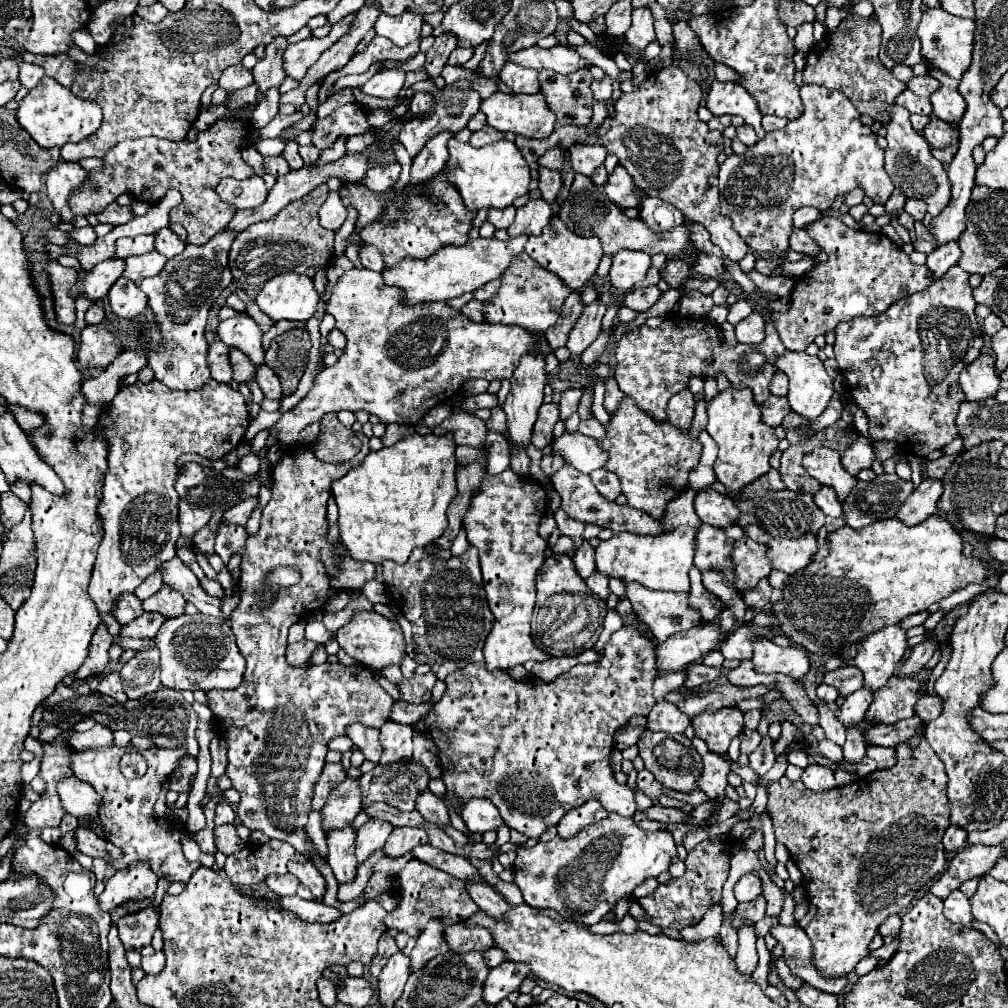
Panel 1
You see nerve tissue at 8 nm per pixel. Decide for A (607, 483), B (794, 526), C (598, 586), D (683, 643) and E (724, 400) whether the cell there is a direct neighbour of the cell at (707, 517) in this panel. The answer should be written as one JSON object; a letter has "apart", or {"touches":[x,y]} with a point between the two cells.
{"A":"apart","B":{"touches":[738,510]},"C":"apart","D":"apart","E":{"touches":[728,497]}}

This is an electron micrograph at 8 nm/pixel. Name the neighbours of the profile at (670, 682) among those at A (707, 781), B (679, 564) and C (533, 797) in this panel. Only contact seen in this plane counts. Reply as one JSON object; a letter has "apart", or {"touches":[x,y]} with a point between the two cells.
{"A":"apart","B":"apart","C":{"touches":[652,689]}}

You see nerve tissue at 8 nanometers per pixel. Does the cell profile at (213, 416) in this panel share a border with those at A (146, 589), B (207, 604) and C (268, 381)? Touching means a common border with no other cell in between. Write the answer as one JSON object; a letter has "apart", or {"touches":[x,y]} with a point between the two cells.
{"A":{"touches":[143,580]},"B":{"touches":[165,560]},"C":"apart"}

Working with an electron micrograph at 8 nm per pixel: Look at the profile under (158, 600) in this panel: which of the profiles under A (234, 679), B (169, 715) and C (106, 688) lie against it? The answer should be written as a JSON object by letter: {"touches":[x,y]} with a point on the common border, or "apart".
{"A":{"touches":[175,616]},"B":"apart","C":"apart"}

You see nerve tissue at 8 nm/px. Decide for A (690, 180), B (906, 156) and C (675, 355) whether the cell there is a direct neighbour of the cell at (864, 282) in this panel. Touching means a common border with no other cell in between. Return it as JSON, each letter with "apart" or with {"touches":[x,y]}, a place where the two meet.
{"A":"apart","B":"apart","C":{"touches":[782,343]}}

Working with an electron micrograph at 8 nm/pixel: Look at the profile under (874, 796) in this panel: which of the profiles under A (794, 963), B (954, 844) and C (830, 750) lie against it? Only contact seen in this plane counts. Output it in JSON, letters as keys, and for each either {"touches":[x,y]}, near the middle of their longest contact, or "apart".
{"A":{"touches":[814,964]},"B":{"touches":[942,837]},"C":"apart"}

